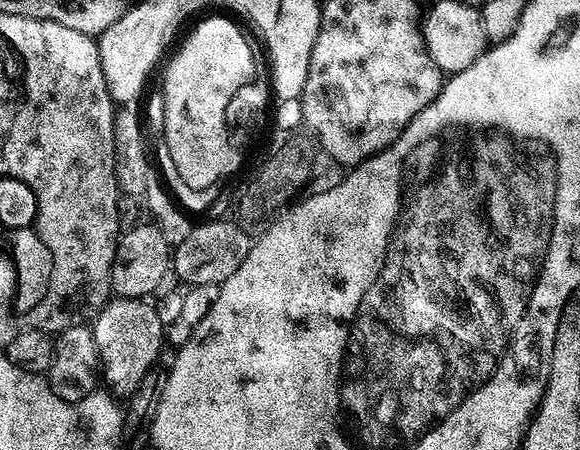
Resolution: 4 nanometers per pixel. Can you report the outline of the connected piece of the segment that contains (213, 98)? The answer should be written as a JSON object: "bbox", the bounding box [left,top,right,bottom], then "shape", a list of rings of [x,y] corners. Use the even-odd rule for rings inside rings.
{"bbox":[162,16,256,188],"shape":[[[210,16],[200,21],[187,34],[186,41],[177,45],[178,53],[169,57],[170,76],[162,80],[162,136],[170,140],[169,163],[178,167],[180,178],[184,178],[188,186],[197,188],[214,188],[230,168],[232,149],[226,145],[226,132],[222,132],[222,108],[226,108],[230,92],[250,76],[250,59],[256,55],[245,34],[226,16]]]}

